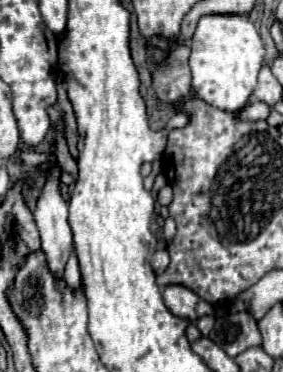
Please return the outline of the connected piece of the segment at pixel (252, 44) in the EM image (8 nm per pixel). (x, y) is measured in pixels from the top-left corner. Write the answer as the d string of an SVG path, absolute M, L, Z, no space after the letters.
M201 17L191 37L189 67L193 73L193 91L205 103L223 111L241 111L251 103L257 87L257 75L265 63L265 45L259 31L247 17Z

